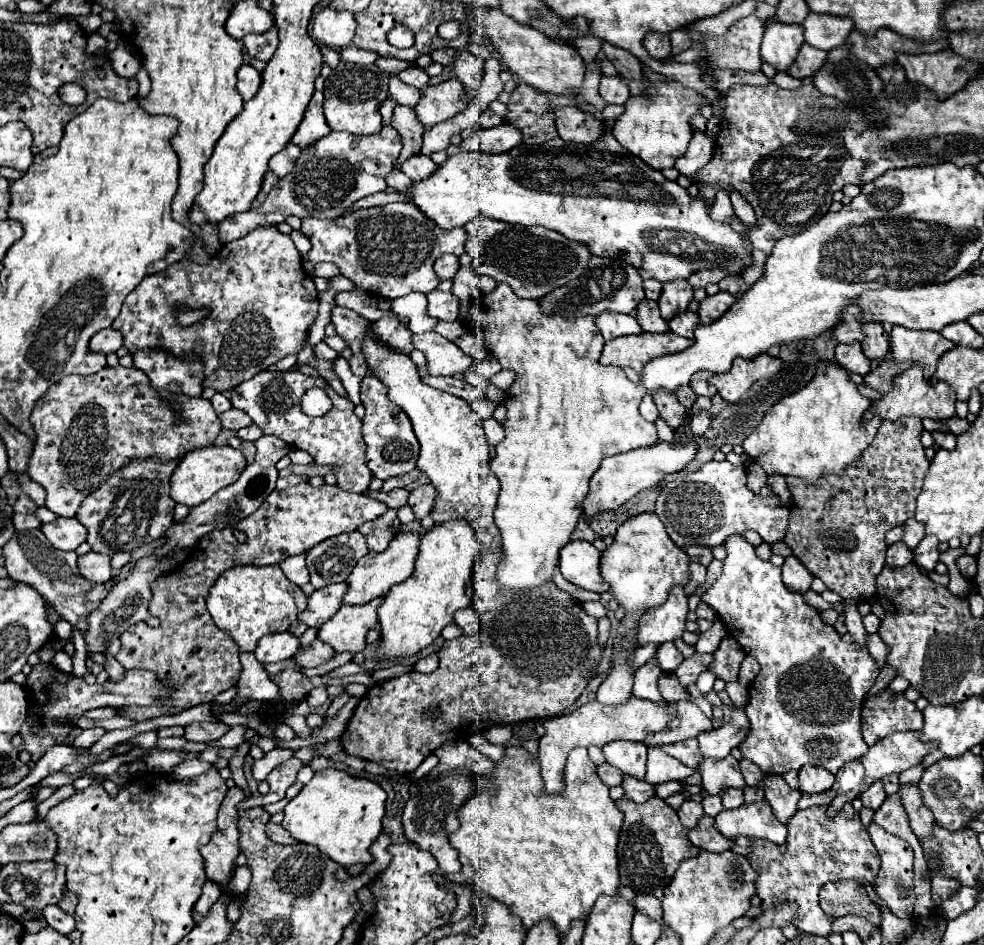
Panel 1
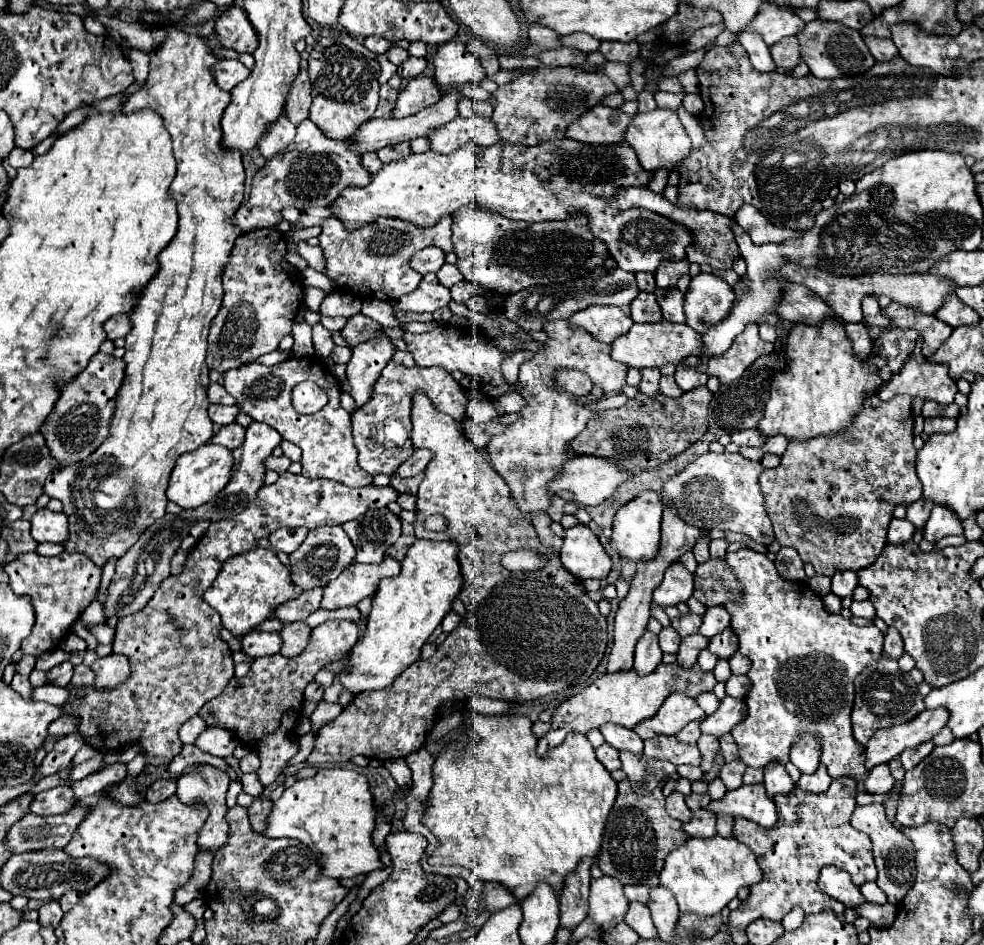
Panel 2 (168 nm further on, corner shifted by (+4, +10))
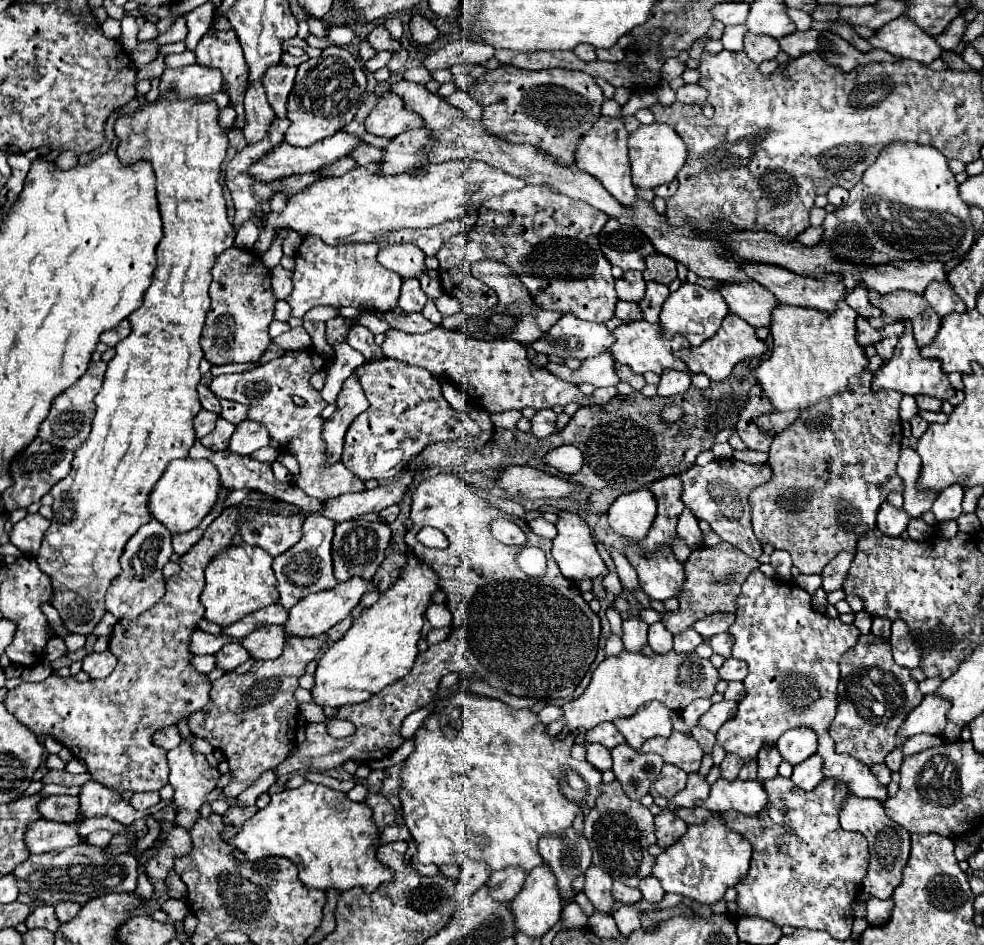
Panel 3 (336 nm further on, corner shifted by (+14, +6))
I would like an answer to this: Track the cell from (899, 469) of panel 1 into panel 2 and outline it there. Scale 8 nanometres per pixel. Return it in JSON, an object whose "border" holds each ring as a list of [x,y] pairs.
{"border":[[[872,395],[864,401],[862,409],[856,413],[856,417],[852,419],[852,423],[848,425],[848,429],[840,429],[832,435],[820,435],[820,437],[814,437],[812,441],[790,441],[788,443],[788,449],[784,451],[782,455],[782,461],[778,467],[774,469],[768,469],[760,475],[760,489],[762,489],[762,495],[764,495],[764,505],[766,505],[766,511],[768,511],[768,517],[772,521],[772,527],[774,527],[774,535],[776,535],[776,541],[782,545],[782,547],[794,547],[802,561],[804,563],[812,563],[816,573],[818,575],[828,575],[832,577],[836,571],[840,569],[852,569],[852,571],[860,571],[868,565],[872,565],[876,561],[876,557],[880,555],[882,547],[886,545],[886,531],[888,531],[888,525],[892,521],[892,511],[896,505],[904,503],[904,505],[910,505],[914,503],[916,499],[922,497],[922,485],[920,485],[920,479],[916,475],[916,449],[912,445],[912,425],[914,425],[914,417],[912,417],[912,397],[908,395],[896,395],[892,397],[892,401],[882,401],[878,395]]]}

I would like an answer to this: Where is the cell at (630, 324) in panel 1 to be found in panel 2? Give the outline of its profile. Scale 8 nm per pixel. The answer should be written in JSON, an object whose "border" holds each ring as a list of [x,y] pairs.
{"border":[[[588,307],[568,319],[572,329],[584,329],[602,343],[612,343],[618,335],[628,333],[632,319],[618,307]]]}

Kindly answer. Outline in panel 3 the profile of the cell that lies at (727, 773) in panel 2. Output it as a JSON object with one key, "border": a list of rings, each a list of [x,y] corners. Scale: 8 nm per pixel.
{"border":[[[726,755],[724,761],[720,763],[720,771],[722,771],[722,779],[726,781],[734,781],[738,777],[738,771],[742,767],[742,759],[736,757],[736,755]]]}

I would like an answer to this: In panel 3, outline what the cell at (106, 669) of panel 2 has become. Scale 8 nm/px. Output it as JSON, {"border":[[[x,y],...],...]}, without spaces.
{"border":[[[110,651],[104,653],[92,653],[88,657],[84,657],[82,669],[92,677],[92,679],[106,679],[116,665],[116,657]]]}

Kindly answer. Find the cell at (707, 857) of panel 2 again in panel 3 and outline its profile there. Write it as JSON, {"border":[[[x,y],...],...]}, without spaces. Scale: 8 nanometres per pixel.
{"border":[[[714,815],[702,825],[688,825],[686,835],[656,857],[652,875],[662,883],[666,893],[676,893],[696,903],[712,905],[724,897],[726,889],[736,887],[738,881],[746,877],[750,853],[750,843],[736,831],[728,829],[720,815]]]}

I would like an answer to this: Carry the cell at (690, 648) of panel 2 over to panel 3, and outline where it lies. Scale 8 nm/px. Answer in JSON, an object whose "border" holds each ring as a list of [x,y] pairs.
{"border":[[[688,629],[686,633],[680,633],[680,635],[674,635],[674,651],[676,653],[690,653],[694,651],[704,639],[694,631],[694,629]]]}

